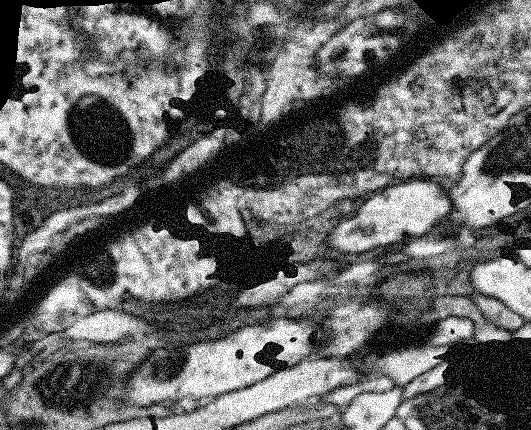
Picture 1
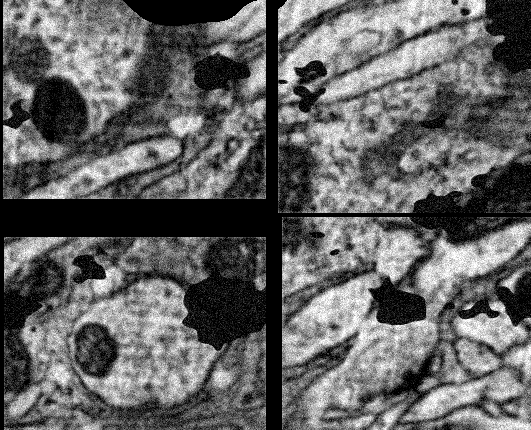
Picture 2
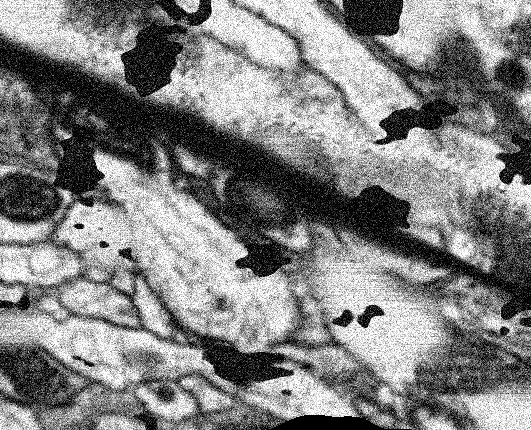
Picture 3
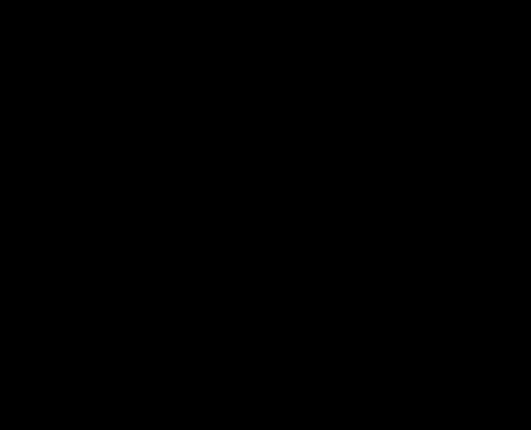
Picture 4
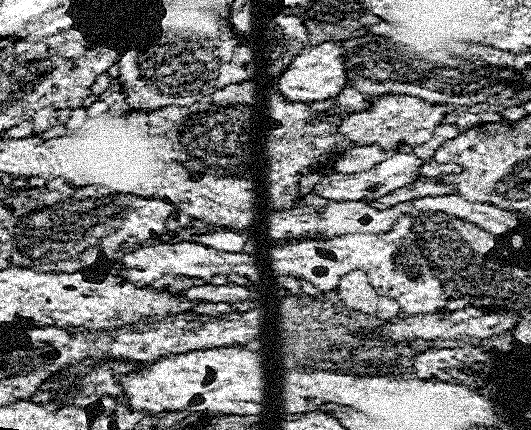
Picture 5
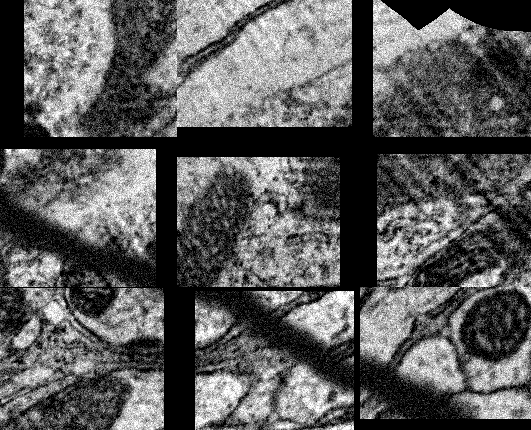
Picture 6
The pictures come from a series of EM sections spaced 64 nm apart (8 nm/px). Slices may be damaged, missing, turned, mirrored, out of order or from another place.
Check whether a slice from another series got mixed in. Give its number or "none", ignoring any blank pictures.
5

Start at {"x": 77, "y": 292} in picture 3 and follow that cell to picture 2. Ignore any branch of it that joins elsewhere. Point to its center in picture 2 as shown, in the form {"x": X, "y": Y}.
{"x": 502, "y": 386}

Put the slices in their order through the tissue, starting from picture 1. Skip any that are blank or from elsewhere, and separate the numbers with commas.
1, 2, 6, 3

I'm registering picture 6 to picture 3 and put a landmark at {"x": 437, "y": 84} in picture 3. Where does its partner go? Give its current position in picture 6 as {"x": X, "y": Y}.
{"x": 53, "y": 167}

